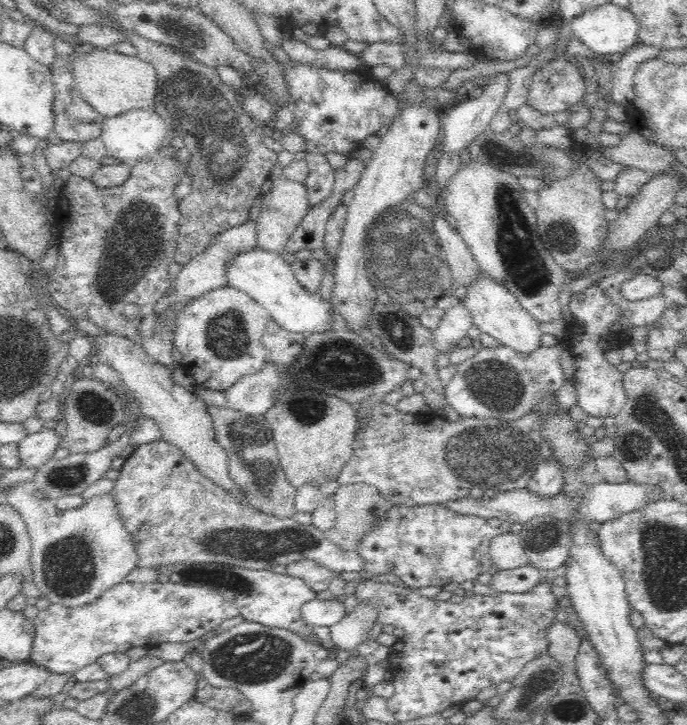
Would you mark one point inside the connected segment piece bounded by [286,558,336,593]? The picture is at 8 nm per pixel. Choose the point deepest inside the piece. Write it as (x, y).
(317, 578)

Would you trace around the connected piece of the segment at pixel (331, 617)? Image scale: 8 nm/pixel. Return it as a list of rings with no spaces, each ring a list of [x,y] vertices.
[[[316,598],[307,603],[301,611],[302,619],[306,622],[306,625],[328,629],[341,622],[348,614],[342,598],[335,598],[330,601]]]

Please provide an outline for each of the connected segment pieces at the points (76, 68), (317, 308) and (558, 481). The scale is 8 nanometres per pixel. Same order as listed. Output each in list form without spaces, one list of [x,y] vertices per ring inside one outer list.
[[[95,48],[92,52],[77,53],[73,58],[73,86],[80,97],[104,118],[113,118],[130,110],[146,109],[154,106],[158,92],[157,72],[155,68],[141,58],[122,54],[114,49]]]
[[[262,248],[246,250],[226,261],[227,284],[236,290],[246,292],[252,300],[269,312],[280,327],[290,332],[309,335],[313,332],[326,332],[334,329],[330,309],[332,304],[322,299],[320,293],[306,290],[295,277],[290,263],[284,261],[283,253],[267,252]]]
[[[550,456],[539,461],[526,489],[543,497],[554,496],[562,493],[562,486],[564,486],[562,480],[564,480],[564,469],[560,467],[556,457]]]

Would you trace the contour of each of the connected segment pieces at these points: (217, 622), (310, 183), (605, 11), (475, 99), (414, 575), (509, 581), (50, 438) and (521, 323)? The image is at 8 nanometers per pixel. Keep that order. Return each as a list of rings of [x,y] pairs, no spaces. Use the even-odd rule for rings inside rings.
[[[159,581],[152,584],[130,582],[119,583],[115,588],[112,588],[105,594],[102,594],[102,597],[99,597],[96,601],[85,605],[84,607],[66,608],[60,605],[50,604],[50,606],[48,606],[48,608],[45,610],[38,611],[34,619],[31,620],[35,629],[35,638],[33,641],[31,661],[34,662],[34,664],[37,664],[38,667],[42,667],[48,672],[51,672],[51,674],[73,674],[81,668],[97,662],[102,656],[105,656],[106,654],[125,654],[128,652],[128,650],[130,650],[130,648],[140,647],[149,649],[163,644],[164,642],[168,642],[170,644],[180,644],[199,639],[204,634],[206,634],[206,632],[213,632],[215,629],[218,629],[218,626],[220,626],[225,620],[234,618],[239,615],[240,610],[238,610],[232,601],[226,601],[220,594],[218,594],[218,592],[201,585],[187,586],[181,583],[172,583],[171,581],[166,584]]]
[[[307,153],[305,161],[308,165],[308,177],[304,186],[309,204],[313,207],[330,196],[335,184],[335,170],[323,154]]]
[[[611,2],[576,16],[574,20],[570,21],[570,27],[573,37],[579,38],[592,50],[592,59],[604,60],[606,54],[624,54],[639,43],[640,23],[638,19],[628,9],[616,6]]]
[[[500,73],[491,77],[487,85],[476,94],[460,99],[454,105],[447,106],[446,114],[442,118],[444,145],[439,147],[440,151],[442,153],[460,153],[469,148],[479,135],[489,129],[491,119],[499,110],[508,90],[508,73]]]
[[[392,505],[386,514],[382,514],[382,520],[378,519],[378,526],[364,534],[356,548],[356,553],[364,558],[360,574],[369,579],[392,573],[414,590],[426,586],[442,589],[452,582],[473,581],[490,570],[490,542],[510,532],[510,526],[511,523],[498,518],[458,514],[446,505]]]
[[[528,564],[518,571],[500,573],[492,576],[490,588],[496,593],[521,594],[532,590],[545,578],[546,572]]]
[[[42,429],[28,434],[18,445],[20,464],[28,468],[37,468],[54,458],[54,452],[61,447],[62,437],[54,430]]]
[[[480,272],[477,277],[466,286],[466,296],[462,303],[473,318],[473,325],[498,340],[504,346],[510,347],[513,351],[530,354],[541,346],[541,330],[539,322],[530,314],[513,295],[496,279]]]

